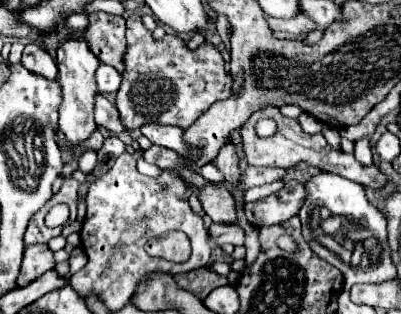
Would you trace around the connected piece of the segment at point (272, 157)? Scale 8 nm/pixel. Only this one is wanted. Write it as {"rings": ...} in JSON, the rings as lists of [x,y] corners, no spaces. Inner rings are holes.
{"rings":[[[269,106],[269,108],[263,108],[263,110],[257,110],[243,126],[241,126],[241,144],[243,144],[243,154],[247,158],[247,164],[249,166],[271,166],[271,168],[293,168],[295,164],[299,162],[309,162],[321,170],[327,170],[327,172],[333,172],[333,174],[339,174],[347,180],[353,180],[353,182],[359,182],[363,186],[371,186],[371,188],[381,188],[385,184],[385,176],[379,172],[379,168],[373,164],[373,166],[361,166],[353,154],[345,154],[345,152],[337,152],[333,150],[325,136],[323,134],[307,134],[303,132],[301,124],[297,118],[287,118],[279,112],[279,108],[275,106]],[[261,119],[271,119],[277,122],[277,132],[269,138],[261,138],[257,136],[255,132],[255,124]]]}

